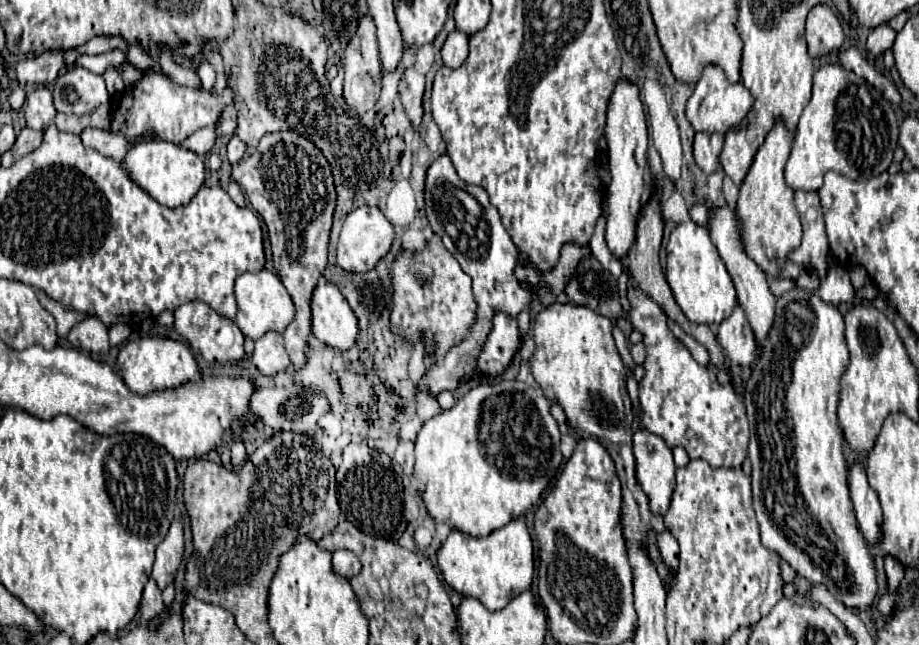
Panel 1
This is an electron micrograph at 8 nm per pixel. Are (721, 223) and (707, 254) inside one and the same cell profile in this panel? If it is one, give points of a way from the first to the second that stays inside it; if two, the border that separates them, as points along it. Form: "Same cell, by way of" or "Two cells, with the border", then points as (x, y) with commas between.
Two cells, with the border (708, 228), (712, 242), (716, 245), (720, 258), (722, 258), (728, 269), (728, 274), (732, 277), (737, 296), (737, 305)

